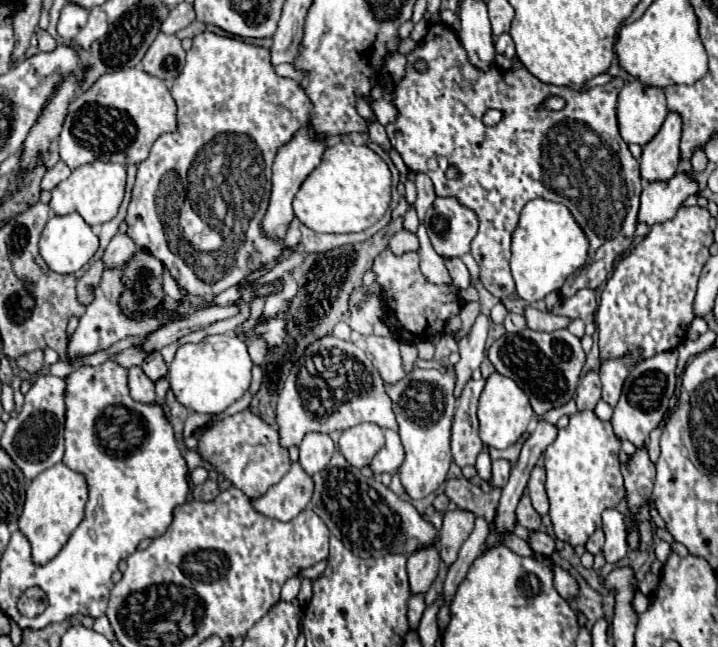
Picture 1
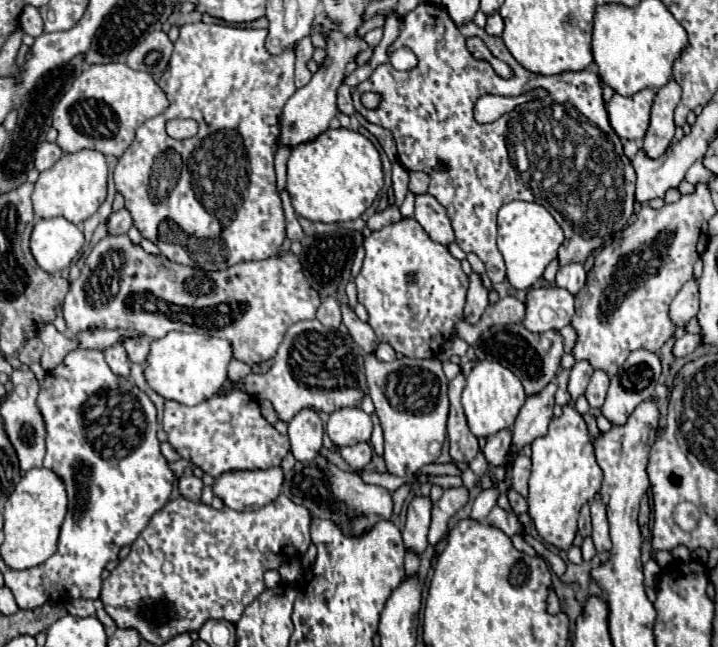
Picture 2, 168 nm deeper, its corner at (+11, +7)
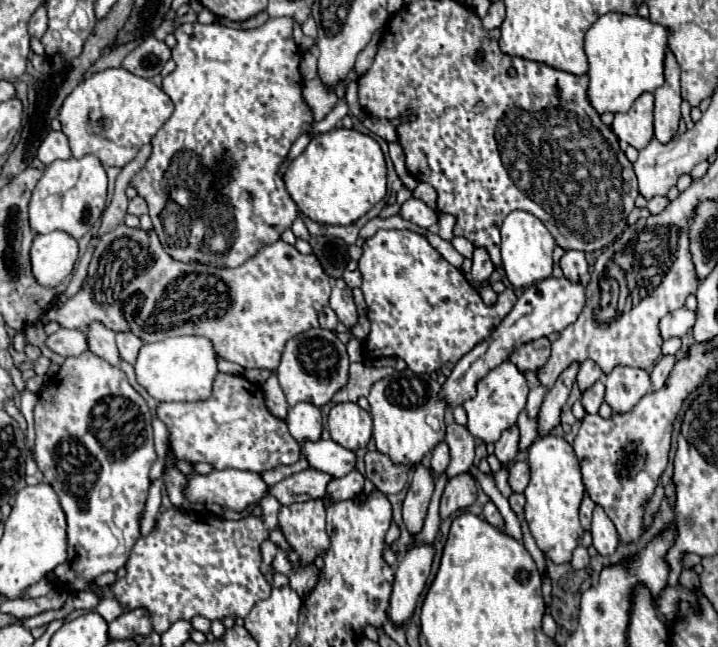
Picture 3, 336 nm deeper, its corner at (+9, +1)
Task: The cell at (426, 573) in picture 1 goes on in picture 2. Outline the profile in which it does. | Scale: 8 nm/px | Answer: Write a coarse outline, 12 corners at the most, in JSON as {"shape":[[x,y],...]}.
{"shape":[[413,497],[407,505],[403,541],[423,553],[431,521],[431,499]]}

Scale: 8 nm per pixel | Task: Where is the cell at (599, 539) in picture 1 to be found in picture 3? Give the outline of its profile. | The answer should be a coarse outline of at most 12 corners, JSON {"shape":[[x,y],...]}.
{"shape":[[589,497],[581,503],[581,525],[591,529],[591,513],[595,509]]}

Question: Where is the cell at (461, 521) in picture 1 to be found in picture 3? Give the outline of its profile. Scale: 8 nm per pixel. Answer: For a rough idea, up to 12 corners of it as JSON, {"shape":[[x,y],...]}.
{"shape":[[471,475],[449,479],[441,497],[441,519],[467,509],[477,499]]}

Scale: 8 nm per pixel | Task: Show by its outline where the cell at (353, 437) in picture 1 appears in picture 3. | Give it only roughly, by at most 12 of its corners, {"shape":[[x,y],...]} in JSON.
{"shape":[[357,403],[333,405],[327,429],[335,443],[367,447],[373,419]]}

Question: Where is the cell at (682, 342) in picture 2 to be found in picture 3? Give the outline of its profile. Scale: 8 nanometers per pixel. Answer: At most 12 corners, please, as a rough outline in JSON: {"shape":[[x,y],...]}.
{"shape":[[675,355],[657,361],[651,373],[653,389],[661,389],[677,363]]}

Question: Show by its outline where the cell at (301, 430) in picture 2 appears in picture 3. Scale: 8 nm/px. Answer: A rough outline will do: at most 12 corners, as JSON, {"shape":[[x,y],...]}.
{"shape":[[311,403],[289,409],[291,437],[319,441],[323,431],[321,411]]}

